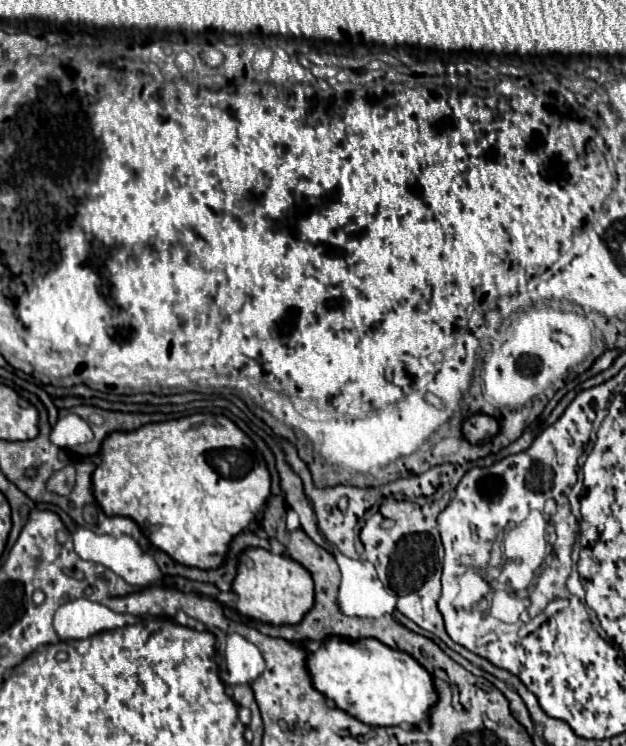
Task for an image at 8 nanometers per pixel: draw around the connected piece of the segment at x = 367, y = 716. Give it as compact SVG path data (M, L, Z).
M332 636L324 642L324 648L308 656L308 668L316 690L320 690L326 698L334 700L338 708L342 708L344 712L348 712L350 716L358 718L368 726L398 726L398 724L416 726L418 722L430 716L430 710L438 702L438 692L430 672L410 654L394 650L376 638L364 638L352 642L348 638Z

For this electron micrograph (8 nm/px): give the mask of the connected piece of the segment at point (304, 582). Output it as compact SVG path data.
M254 548L250 562L238 566L232 590L238 594L238 612L266 624L298 624L314 606L314 582L310 572L288 556L278 556L262 548Z

